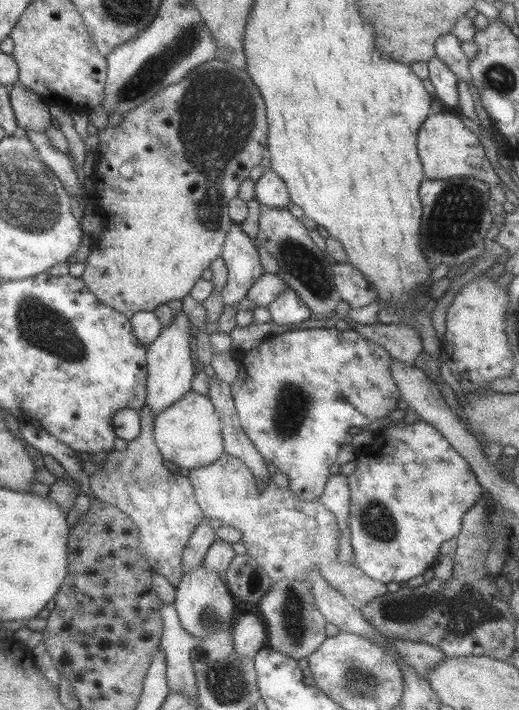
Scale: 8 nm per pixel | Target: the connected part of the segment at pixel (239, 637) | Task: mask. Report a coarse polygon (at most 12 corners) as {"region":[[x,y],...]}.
{"region":[[241,614],[231,632],[235,653],[253,659],[265,646],[261,618]]}

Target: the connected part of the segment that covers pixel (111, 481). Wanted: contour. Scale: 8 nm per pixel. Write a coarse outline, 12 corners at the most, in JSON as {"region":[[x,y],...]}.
{"region":[[139,434],[89,474],[94,498],[127,514],[152,572],[176,587],[204,517],[188,477]]}

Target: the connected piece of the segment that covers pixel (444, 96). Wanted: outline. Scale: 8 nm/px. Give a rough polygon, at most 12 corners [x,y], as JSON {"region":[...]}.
{"region":[[434,55],[427,61],[434,95],[459,106],[457,77]]}

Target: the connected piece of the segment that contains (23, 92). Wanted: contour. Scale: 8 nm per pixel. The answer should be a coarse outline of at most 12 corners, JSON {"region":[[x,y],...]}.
{"region":[[15,82],[8,97],[20,132],[51,125],[41,95]]}

